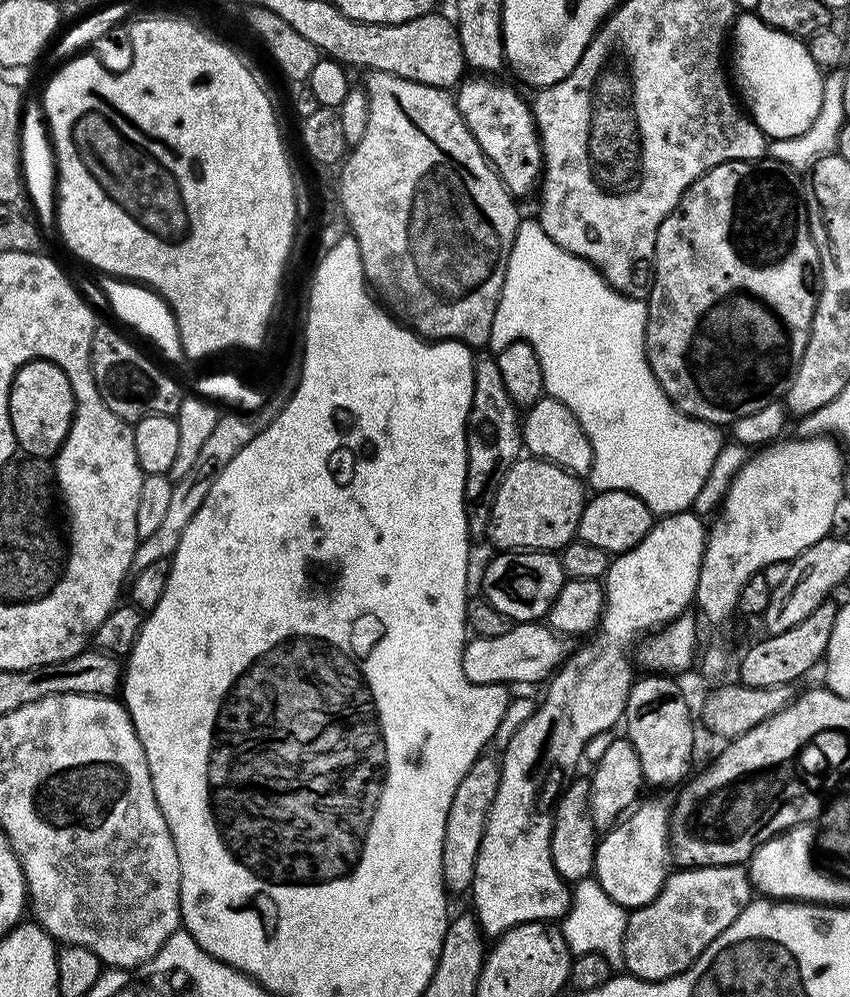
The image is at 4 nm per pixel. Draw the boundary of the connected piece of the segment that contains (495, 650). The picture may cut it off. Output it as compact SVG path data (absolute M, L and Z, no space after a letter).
M516 622L513 623L506 634L497 636L477 636L473 635L465 643L462 670L471 684L536 684L539 680L547 681L559 669L566 659L564 652L565 637L561 633L552 631L551 627L544 622Z

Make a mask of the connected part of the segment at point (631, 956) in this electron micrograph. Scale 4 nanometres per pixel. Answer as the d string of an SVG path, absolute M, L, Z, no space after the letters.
M739 864L710 866L709 868L680 868L673 871L665 880L662 890L649 904L633 908L628 913L628 925L624 935L624 968L640 980L668 980L671 976L682 974L697 960L742 914L742 910L754 899L754 885L747 867Z

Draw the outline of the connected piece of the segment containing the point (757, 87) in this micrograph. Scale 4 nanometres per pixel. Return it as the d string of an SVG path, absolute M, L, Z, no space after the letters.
M741 13L733 23L732 80L749 115L770 140L797 137L818 116L824 93L824 72L810 57L807 43L770 27L755 13Z

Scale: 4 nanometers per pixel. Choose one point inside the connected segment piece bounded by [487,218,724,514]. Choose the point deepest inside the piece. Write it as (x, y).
(589, 338)

